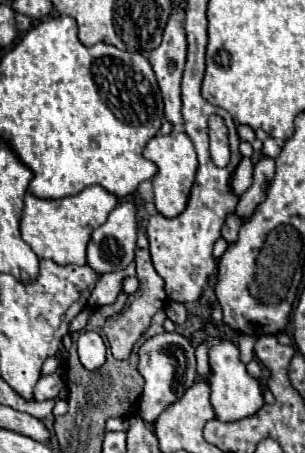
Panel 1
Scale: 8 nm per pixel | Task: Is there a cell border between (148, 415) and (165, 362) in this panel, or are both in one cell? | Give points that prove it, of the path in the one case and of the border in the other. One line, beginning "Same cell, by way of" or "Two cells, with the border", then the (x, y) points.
Same cell, by way of (149, 387)

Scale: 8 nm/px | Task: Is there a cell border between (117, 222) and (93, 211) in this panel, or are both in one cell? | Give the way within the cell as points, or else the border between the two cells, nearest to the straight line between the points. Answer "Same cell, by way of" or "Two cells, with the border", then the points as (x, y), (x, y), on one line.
Two cells, with the border (86, 265), (86, 249), (93, 232), (107, 221), (111, 210), (117, 206), (119, 200)

